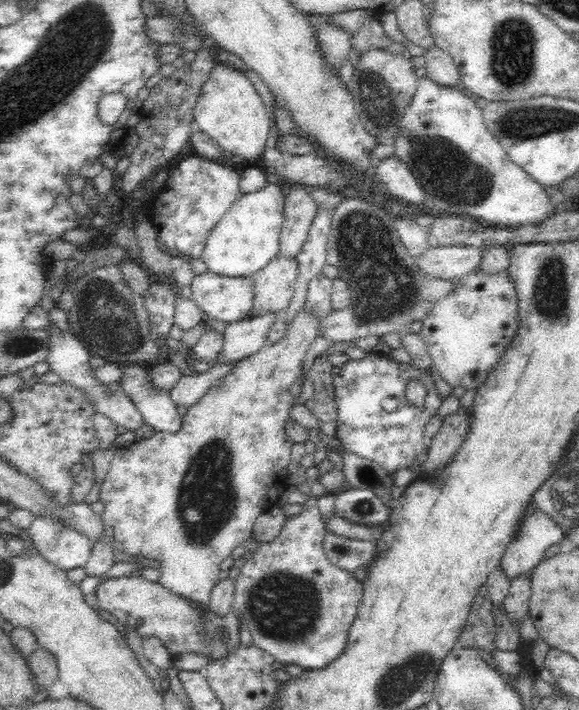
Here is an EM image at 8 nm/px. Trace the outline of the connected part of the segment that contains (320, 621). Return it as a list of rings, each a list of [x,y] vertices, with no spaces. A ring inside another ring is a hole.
[[[318,506],[305,507],[303,512],[288,517],[283,524],[282,530],[274,540],[268,542],[258,542],[256,552],[252,554],[252,558],[246,559],[240,567],[240,575],[235,579],[235,587],[233,592],[233,599],[231,608],[232,611],[239,617],[241,624],[246,626],[247,630],[251,632],[253,645],[261,648],[264,652],[272,655],[273,660],[278,660],[285,666],[290,664],[298,664],[304,669],[319,669],[331,663],[343,650],[348,638],[349,628],[352,621],[356,618],[359,601],[363,598],[363,584],[356,579],[352,573],[334,566],[326,557],[323,548],[323,538],[328,532],[322,522]]]

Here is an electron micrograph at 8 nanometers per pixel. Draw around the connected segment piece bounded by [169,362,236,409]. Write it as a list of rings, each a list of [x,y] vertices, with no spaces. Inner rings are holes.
[[[236,362],[230,364],[216,363],[206,372],[192,376],[182,375],[180,380],[169,390],[170,398],[176,407],[191,408],[200,400],[200,397],[216,382],[219,381]]]

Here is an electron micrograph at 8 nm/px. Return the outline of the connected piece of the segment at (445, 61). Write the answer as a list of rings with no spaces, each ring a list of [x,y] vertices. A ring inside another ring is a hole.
[[[428,48],[422,63],[427,71],[427,78],[436,84],[446,87],[455,87],[460,83],[460,72],[452,57],[441,48]]]

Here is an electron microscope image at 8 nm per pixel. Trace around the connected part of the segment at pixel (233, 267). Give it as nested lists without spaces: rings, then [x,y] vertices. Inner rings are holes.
[[[273,180],[258,192],[241,195],[208,234],[201,254],[207,271],[219,276],[252,276],[265,268],[279,251],[279,234],[284,224],[284,200],[286,192],[282,184]]]

